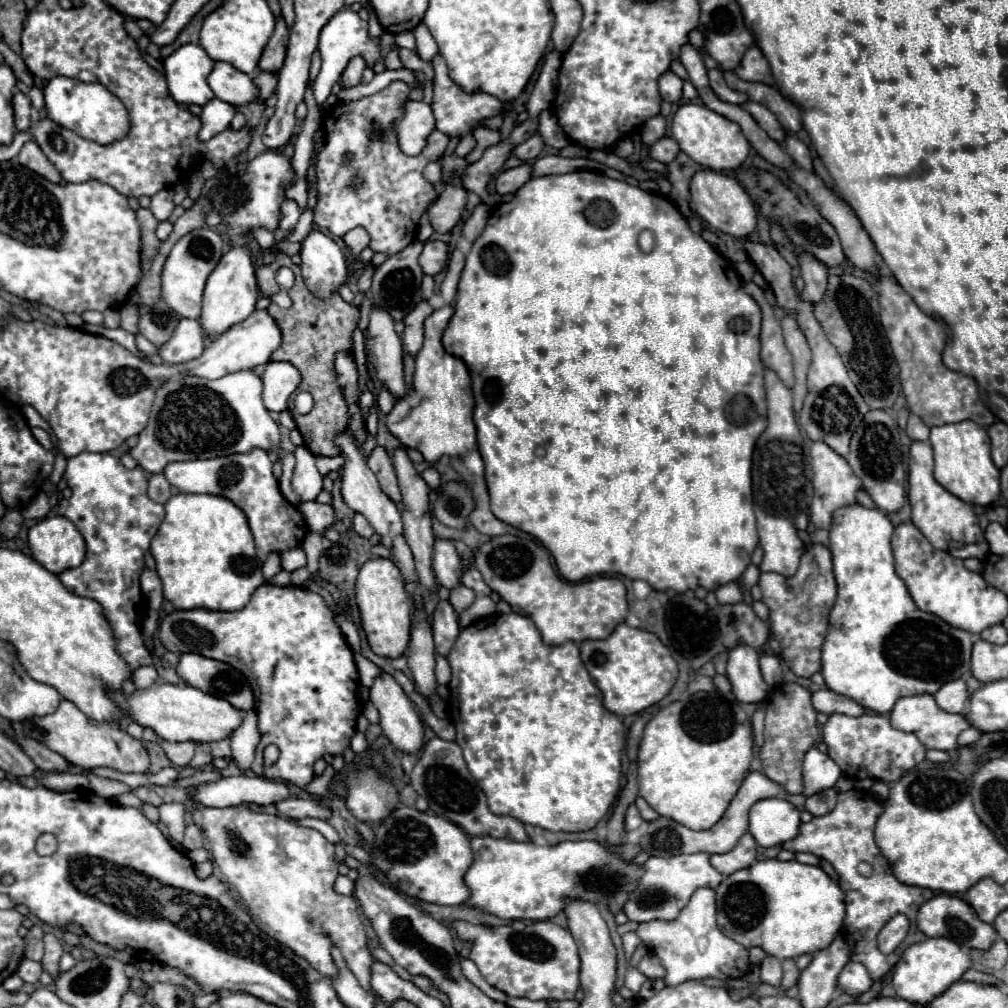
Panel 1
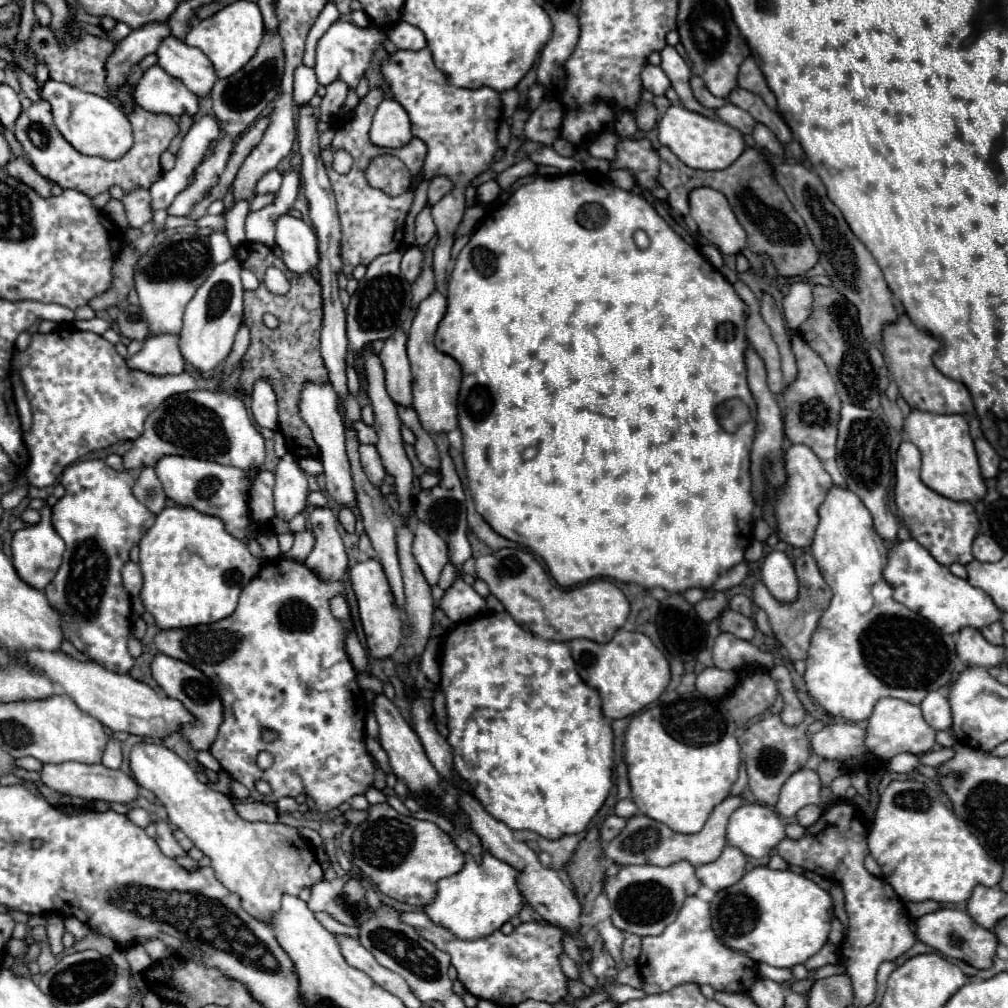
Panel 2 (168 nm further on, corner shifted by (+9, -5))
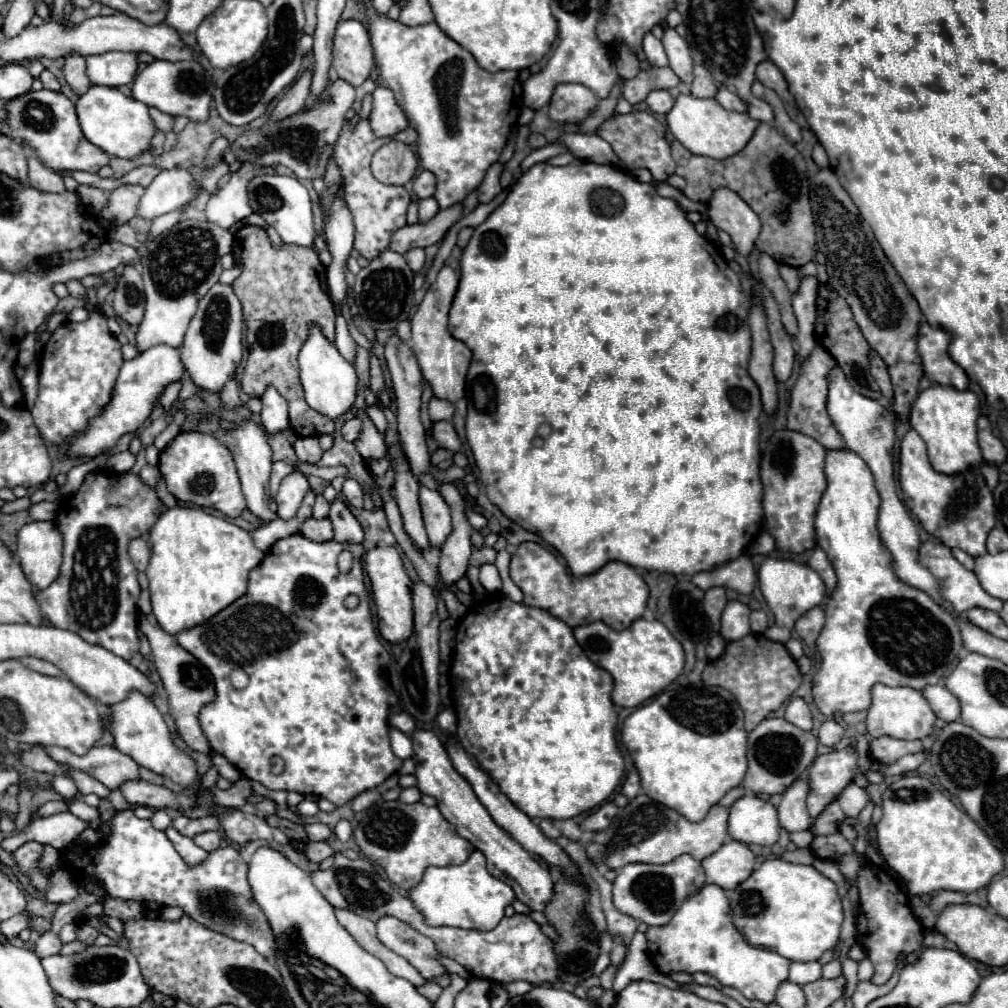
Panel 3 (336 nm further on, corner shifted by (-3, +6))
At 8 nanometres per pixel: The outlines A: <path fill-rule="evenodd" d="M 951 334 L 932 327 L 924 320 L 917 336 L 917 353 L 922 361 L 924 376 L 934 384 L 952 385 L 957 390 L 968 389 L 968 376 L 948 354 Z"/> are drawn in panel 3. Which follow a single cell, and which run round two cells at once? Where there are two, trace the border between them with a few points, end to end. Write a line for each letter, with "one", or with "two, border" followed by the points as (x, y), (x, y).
A: one

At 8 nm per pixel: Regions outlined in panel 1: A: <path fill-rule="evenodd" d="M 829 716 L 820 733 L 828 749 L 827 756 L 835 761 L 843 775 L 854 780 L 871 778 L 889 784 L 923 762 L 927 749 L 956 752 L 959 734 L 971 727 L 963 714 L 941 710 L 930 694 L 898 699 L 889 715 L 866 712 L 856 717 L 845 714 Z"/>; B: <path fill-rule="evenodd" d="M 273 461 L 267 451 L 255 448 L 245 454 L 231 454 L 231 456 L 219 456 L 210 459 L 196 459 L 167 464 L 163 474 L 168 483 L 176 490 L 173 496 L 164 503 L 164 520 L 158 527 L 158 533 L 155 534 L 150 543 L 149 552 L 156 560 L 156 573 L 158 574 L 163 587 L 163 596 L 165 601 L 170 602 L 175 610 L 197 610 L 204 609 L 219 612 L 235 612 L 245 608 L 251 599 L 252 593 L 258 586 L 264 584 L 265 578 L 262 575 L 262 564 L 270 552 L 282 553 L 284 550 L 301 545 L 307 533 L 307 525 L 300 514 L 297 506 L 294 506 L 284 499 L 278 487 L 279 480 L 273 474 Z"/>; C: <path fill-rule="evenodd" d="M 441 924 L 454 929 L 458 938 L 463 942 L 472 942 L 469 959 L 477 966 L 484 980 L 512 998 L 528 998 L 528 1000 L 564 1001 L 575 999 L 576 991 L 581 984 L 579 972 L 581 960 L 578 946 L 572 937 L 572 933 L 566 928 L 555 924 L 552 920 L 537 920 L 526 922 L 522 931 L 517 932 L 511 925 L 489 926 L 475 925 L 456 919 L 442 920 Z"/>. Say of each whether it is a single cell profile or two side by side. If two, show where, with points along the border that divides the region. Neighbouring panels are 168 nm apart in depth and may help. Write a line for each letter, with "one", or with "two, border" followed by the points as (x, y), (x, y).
A: two, border (889, 715), (890, 723), (894, 727), (901, 731), (910, 732), (926, 749)
B: two, border (176, 492), (210, 493), (229, 499), (244, 514), (253, 538), (255, 554), (262, 561)
C: one

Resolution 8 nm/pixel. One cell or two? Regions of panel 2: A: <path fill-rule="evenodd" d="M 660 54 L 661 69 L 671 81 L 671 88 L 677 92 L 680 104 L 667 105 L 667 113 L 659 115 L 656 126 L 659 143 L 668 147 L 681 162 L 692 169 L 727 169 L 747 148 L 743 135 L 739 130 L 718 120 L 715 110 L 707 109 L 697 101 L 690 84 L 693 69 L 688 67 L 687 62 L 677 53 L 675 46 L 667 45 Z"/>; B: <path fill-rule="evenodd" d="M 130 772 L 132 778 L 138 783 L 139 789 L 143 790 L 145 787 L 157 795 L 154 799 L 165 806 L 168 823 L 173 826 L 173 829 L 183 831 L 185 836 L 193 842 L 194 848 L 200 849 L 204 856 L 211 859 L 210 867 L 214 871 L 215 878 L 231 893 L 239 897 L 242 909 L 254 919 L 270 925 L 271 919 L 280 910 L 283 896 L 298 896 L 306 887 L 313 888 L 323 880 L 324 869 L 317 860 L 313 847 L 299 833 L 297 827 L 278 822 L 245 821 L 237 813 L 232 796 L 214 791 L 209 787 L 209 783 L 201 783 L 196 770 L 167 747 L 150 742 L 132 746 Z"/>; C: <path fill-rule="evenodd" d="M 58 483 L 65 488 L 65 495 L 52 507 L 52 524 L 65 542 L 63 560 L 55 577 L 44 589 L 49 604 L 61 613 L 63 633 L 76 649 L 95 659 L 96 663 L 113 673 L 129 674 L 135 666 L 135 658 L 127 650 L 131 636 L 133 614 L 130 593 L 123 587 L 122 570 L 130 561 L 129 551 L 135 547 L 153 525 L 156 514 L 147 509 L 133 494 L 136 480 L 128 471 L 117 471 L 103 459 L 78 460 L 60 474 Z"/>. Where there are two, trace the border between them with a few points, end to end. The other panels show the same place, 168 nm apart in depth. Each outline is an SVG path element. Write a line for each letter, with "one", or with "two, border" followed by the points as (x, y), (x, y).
A: two, border (680, 104), (691, 111), (700, 112), (717, 120)
B: one
C: one

